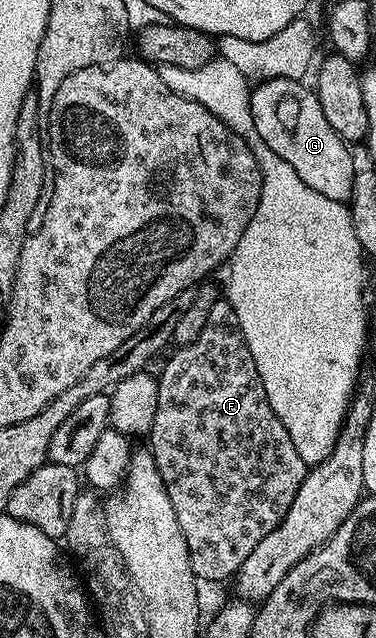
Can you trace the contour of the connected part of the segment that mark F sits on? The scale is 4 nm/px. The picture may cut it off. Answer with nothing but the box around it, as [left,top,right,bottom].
[149,298,309,581]

